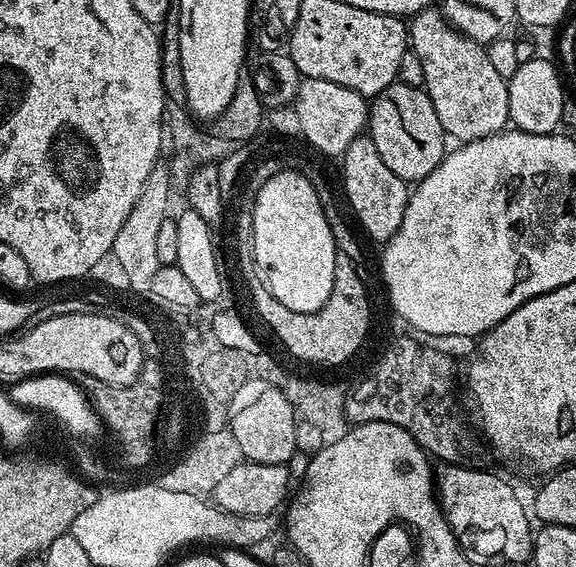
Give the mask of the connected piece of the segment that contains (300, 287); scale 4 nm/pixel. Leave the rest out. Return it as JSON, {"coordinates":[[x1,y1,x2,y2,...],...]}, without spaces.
{"coordinates":[[281,170,271,176,254,200,253,246,251,258,257,261,256,273,263,279,265,286,279,304,291,308,291,312,313,314,322,310,331,296,331,284,335,284,335,260,338,250,323,204,316,189,304,176,295,170]]}

